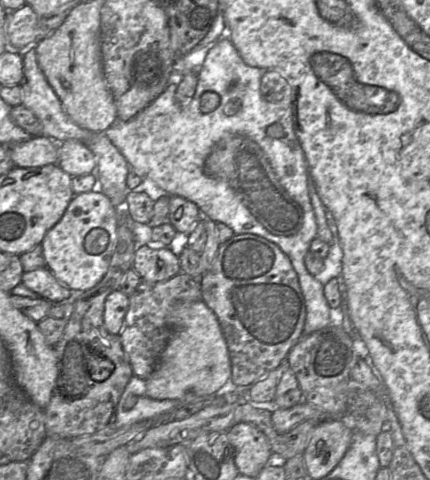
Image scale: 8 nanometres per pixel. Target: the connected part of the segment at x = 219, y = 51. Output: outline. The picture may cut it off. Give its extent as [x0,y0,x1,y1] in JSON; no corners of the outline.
[104,38,332,336]

